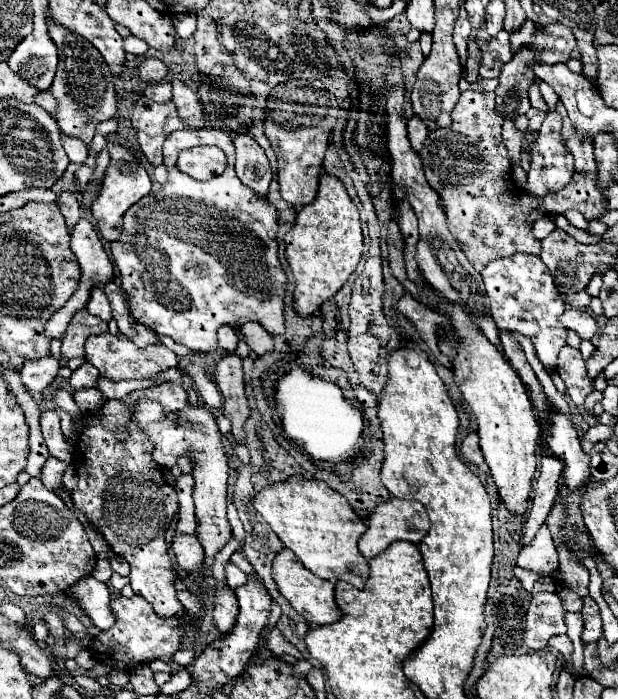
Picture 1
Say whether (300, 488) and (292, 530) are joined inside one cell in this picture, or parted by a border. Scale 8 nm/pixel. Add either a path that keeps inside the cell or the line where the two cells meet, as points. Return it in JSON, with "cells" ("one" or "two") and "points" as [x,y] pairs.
{"cells":"one","points":[[296,509]]}

